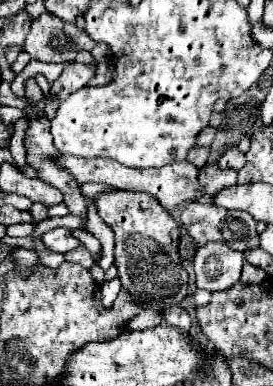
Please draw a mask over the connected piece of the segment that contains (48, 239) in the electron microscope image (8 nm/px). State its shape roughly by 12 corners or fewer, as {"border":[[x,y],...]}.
{"border":[[64,227],[42,235],[50,251],[62,255],[76,249],[80,241]]}

